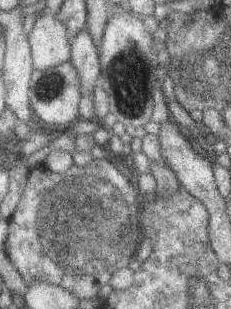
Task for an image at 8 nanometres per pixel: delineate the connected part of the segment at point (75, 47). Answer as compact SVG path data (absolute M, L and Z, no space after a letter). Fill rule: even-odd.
M84 28L70 42L68 61L78 76L80 99L78 100L77 118L86 121L98 120L92 105L92 90L95 88L96 78L100 73L98 50Z

